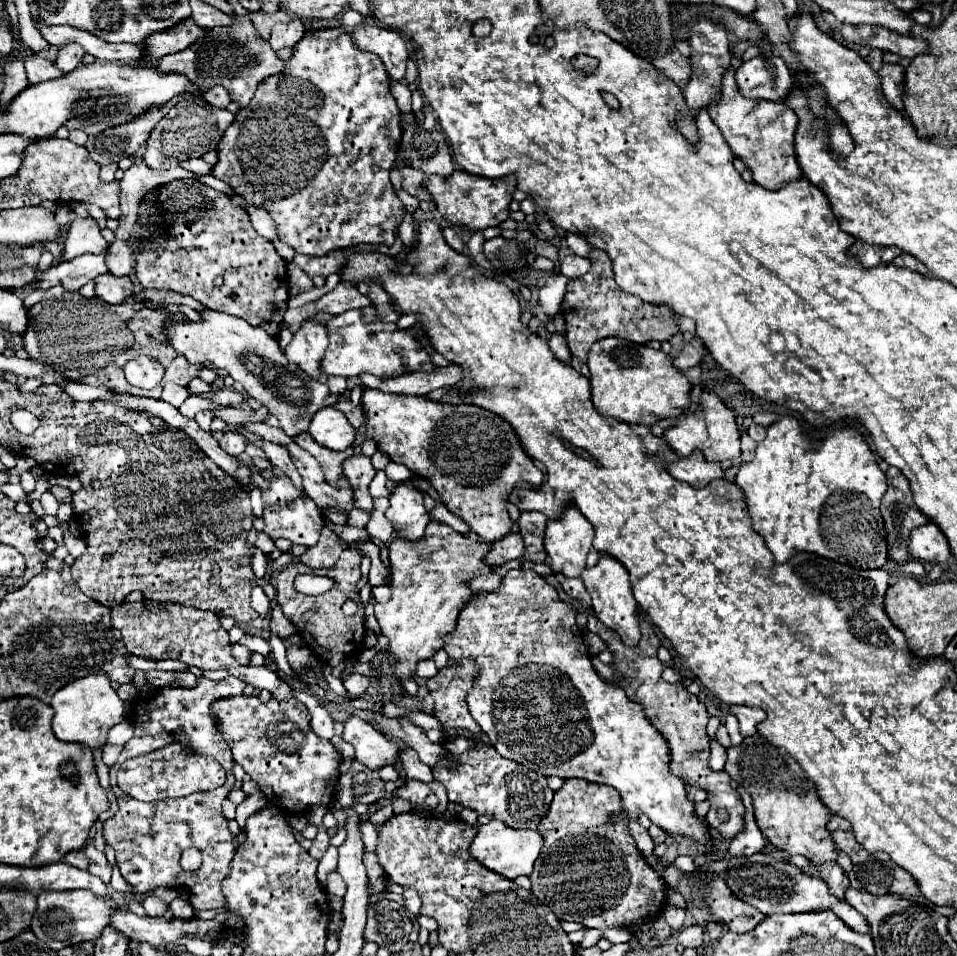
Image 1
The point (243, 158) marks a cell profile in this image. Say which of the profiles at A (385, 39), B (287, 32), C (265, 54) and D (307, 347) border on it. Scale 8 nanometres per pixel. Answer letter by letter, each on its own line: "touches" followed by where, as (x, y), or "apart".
A: touches (372, 53)
B: touches (299, 39)
C: touches (262, 81)
D: apart

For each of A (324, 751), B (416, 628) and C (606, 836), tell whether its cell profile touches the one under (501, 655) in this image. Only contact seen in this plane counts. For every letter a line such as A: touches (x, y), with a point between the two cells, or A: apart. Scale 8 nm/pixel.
A: apart
B: touches (456, 619)
C: touches (603, 784)

